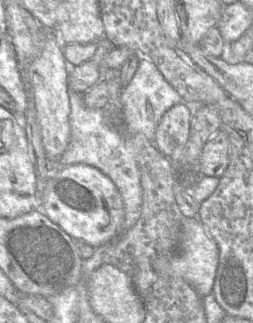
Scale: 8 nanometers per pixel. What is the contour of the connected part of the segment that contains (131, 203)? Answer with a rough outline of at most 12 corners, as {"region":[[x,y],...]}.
{"region":[[142,58],[121,103],[125,131],[68,89],[62,166],[98,168],[124,204],[121,234],[143,203],[137,155],[184,102]]}

